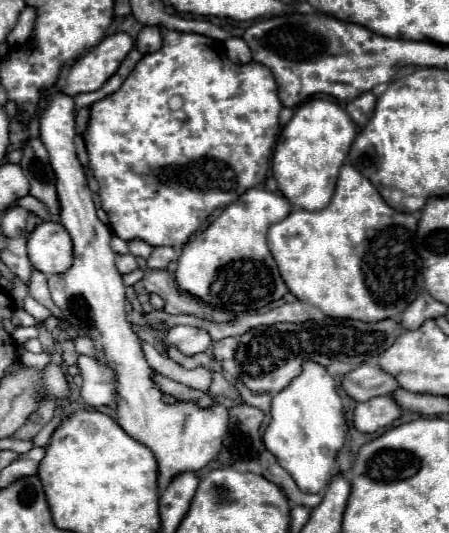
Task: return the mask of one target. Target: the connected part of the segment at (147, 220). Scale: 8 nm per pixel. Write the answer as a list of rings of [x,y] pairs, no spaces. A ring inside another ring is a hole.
[[[163,28],[163,46],[153,54],[145,54],[137,62],[137,66],[133,68],[133,72],[127,76],[127,80],[123,82],[123,86],[117,92],[113,92],[111,96],[107,96],[107,98],[103,98],[103,100],[99,100],[91,106],[89,124],[87,124],[87,130],[83,134],[87,154],[89,154],[89,168],[93,172],[93,178],[99,184],[97,194],[99,194],[99,200],[101,200],[101,208],[107,212],[107,218],[109,218],[109,224],[113,226],[113,232],[121,240],[127,240],[127,242],[129,240],[145,240],[151,246],[181,248],[187,242],[187,238],[207,220],[207,216],[213,210],[229,206],[245,190],[263,184],[263,180],[267,176],[267,170],[269,170],[271,148],[275,144],[277,130],[279,130],[277,120],[279,120],[281,104],[277,104],[277,102],[279,102],[277,100],[277,84],[273,80],[271,70],[267,70],[263,64],[259,64],[259,62],[235,64],[233,62],[233,66],[231,66],[231,60],[225,54],[223,42],[201,36],[201,34],[185,34],[185,32],[175,32],[175,30]],[[175,96],[181,98],[181,106],[177,110],[167,106],[167,102],[171,102]]]

